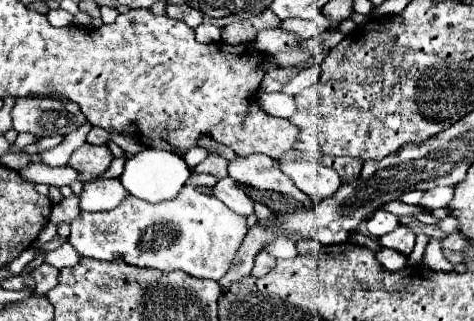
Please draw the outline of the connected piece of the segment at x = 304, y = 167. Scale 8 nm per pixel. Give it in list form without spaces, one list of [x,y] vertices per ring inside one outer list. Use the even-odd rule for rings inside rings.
[[[287,161],[281,163],[281,171],[313,201],[327,199],[329,195],[335,195],[341,187],[337,171],[323,167],[319,163],[309,161]]]

